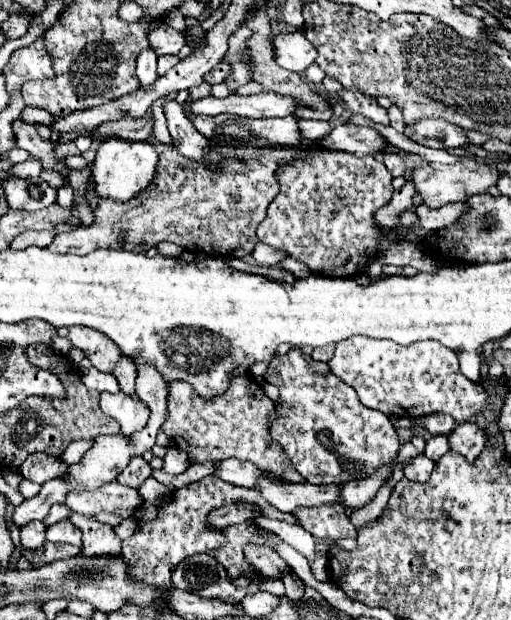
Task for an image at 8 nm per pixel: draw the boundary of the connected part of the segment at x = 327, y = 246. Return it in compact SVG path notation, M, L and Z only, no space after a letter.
M308 151L304 159L286 163L276 173L280 191L256 235L262 243L280 249L304 263L312 273L324 277L350 277L346 273L352 259L360 261L360 271L366 261L370 263L378 253L386 251L392 243L404 243L398 237L404 229L418 223L414 209L402 211L398 223L390 229L376 225L374 215L384 207L394 193L392 175L384 163L368 155L346 155L346 151Z

